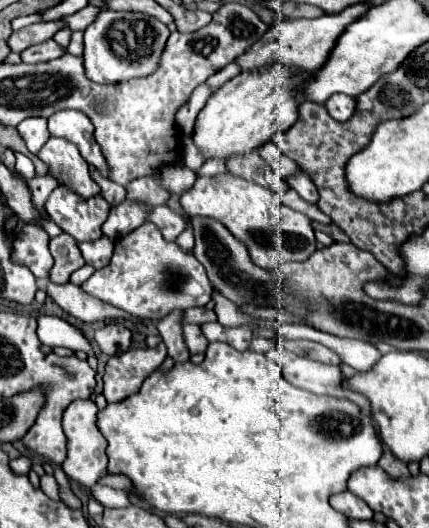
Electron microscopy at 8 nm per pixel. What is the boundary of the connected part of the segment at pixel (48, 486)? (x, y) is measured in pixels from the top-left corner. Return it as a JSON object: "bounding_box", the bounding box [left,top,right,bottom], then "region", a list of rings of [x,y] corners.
{"bounding_box":[40,474,59,501],"region":[[[45,474],[40,479],[40,488],[52,500],[59,501],[59,486],[53,475]]]}

